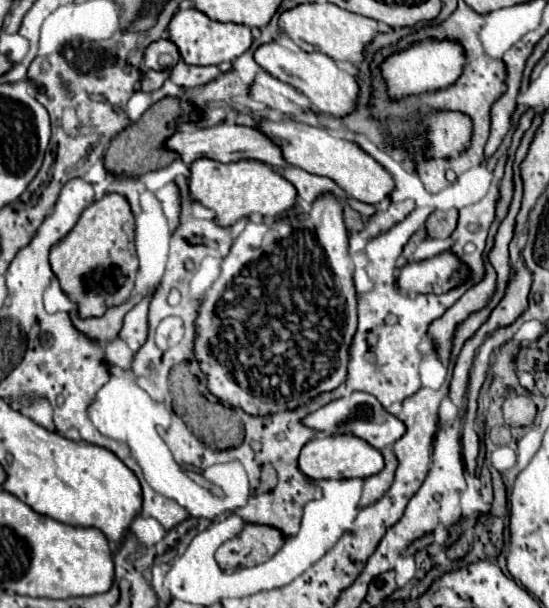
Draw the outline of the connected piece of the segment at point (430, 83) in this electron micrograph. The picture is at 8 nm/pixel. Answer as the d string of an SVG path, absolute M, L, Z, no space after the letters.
M426 39L398 55L392 55L382 65L382 75L388 83L390 95L394 99L400 99L404 95L426 93L432 89L444 89L444 85L452 85L452 81L460 77L462 67L464 67L464 53L460 53L460 45L452 45L452 41Z

